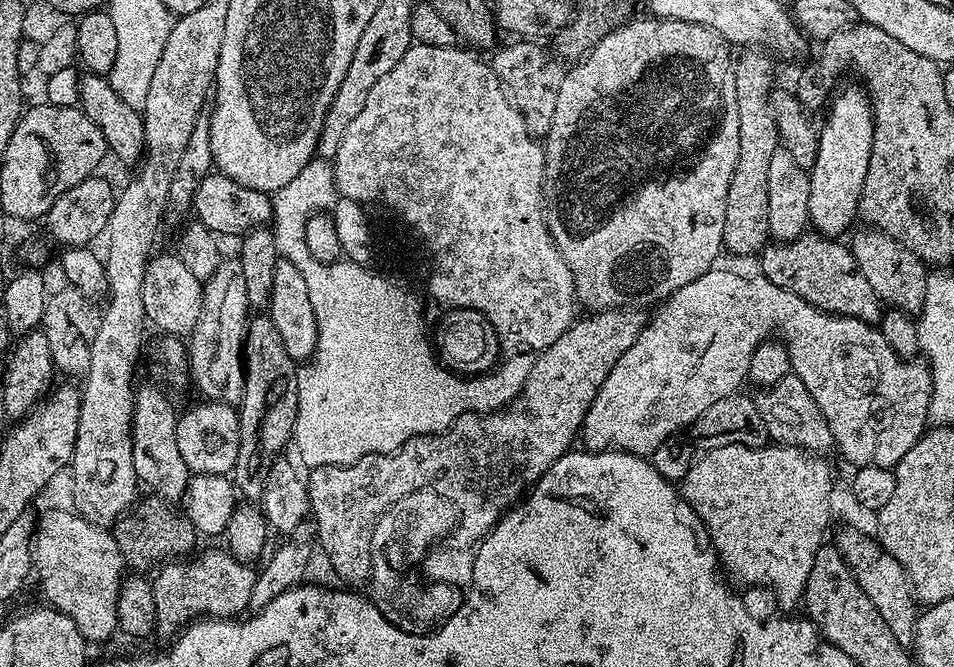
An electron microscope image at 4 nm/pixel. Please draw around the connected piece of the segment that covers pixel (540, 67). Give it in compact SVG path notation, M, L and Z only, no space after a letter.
M516 38L511 41L505 48L500 48L493 54L490 59L490 67L498 79L500 86L508 93L511 101L522 114L522 118L526 122L528 131L537 138L543 138L548 135L550 130L550 122L554 118L554 105L558 103L558 90L564 81L565 65L551 51L548 52L544 48L539 48L539 43L533 42L528 38Z

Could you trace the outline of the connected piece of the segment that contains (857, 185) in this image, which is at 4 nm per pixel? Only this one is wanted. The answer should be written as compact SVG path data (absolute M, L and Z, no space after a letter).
M841 87L831 97L830 107L827 109L827 112L829 111L828 117L825 118L824 125L821 123L818 128L820 138L818 158L808 172L810 178L808 218L815 231L819 232L821 236L829 238L843 237L843 232L846 231L845 233L847 233L853 227L853 225L851 226L852 219L855 221L860 211L860 199L862 198L862 186L866 182L866 170L870 170L870 154L874 146L876 122L872 119L872 101L869 100L867 92L864 91L863 87L855 87Z

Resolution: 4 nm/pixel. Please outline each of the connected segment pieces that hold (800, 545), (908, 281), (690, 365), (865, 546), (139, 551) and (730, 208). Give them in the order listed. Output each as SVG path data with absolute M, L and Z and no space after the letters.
M779 442L763 448L718 444L709 449L705 456L693 459L690 470L679 481L680 495L704 523L719 563L733 581L767 588L781 609L795 609L792 607L803 601L810 566L814 566L818 550L826 544L824 531L828 528L828 507L832 504L832 472L824 461L827 459Z
M871 226L861 227L861 232L853 231L851 233L850 247L854 258L858 262L858 266L862 270L862 274L866 274L866 282L870 282L870 290L874 290L874 294L880 297L885 305L898 309L899 312L909 314L919 314L922 306L926 302L926 282L928 281L930 272L924 261L919 260L916 255L910 251L905 244L901 244L894 236L887 236Z
M713 266L706 274L694 278L694 282L679 288L674 295L668 297L655 309L656 313L653 311L649 315L647 324L638 334L634 344L622 354L622 358L618 358L618 362L614 362L610 374L606 374L602 386L596 391L594 402L590 402L582 425L583 447L589 452L607 452L612 449L629 452L635 456L651 457L652 452L658 450L658 446L667 444L669 440L680 434L683 428L684 431L691 429L692 423L706 410L710 410L710 406L714 406L714 402L718 398L733 395L735 388L732 387L736 384L736 376L743 377L748 371L750 354L754 350L758 350L758 346L765 340L777 336L788 346L792 363L791 375L802 378L802 382L806 382L806 390L810 390L810 398L814 398L814 402L818 402L818 410L822 410L822 414L830 426L832 442L838 452L840 448L841 454L856 468L864 468L867 464L877 464L879 468L895 469L902 454L906 454L906 450L910 450L910 446L914 446L914 442L918 442L926 431L926 423L929 421L928 407L932 397L932 370L927 363L920 358L899 356L890 346L890 342L886 342L886 338L882 338L879 327L862 322L858 318L833 316L830 312L818 310L814 306L810 306L810 302L798 298L798 294L794 294L782 286L774 286L774 282L770 282L765 276L759 274L743 276L740 272L727 272L726 269L720 267Z
M844 524L836 532L834 546L842 554L846 566L850 566L866 598L874 602L874 610L882 614L882 622L890 626L894 638L898 638L898 642L906 646L911 645L912 631L916 628L918 615L918 601L916 595L912 593L912 583L908 581L906 570L898 566L898 558L891 556L881 544L874 542L873 537L869 536L864 536L863 530L855 528L852 524Z
M148 494L145 500L137 499L132 507L115 521L111 533L117 540L124 563L129 569L155 569L173 558L187 557L197 547L196 527L189 522L183 511L175 512L172 508L175 507L169 501L161 500L159 495Z
M744 50L741 54L739 53L738 59L735 61L736 65L736 97L738 98L738 162L734 166L734 174L730 178L730 190L728 191L728 201L726 202L726 222L724 223L724 248L727 251L732 251L736 256L748 256L759 253L761 249L769 243L770 237L768 235L768 203L766 202L766 178L770 171L770 158L774 158L776 149L781 143L780 139L780 128L776 125L776 115L772 109L772 98L771 95L774 91L774 85L777 83L776 80L776 68L772 65L773 57L764 50Z

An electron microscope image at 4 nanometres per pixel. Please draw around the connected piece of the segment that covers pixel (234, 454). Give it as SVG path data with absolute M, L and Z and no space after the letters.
M205 399L204 404L196 404L179 413L176 421L178 434L178 451L182 453L182 462L186 462L189 473L205 476L223 476L231 473L238 462L238 446L240 445L240 413L233 405L224 404L220 400Z

